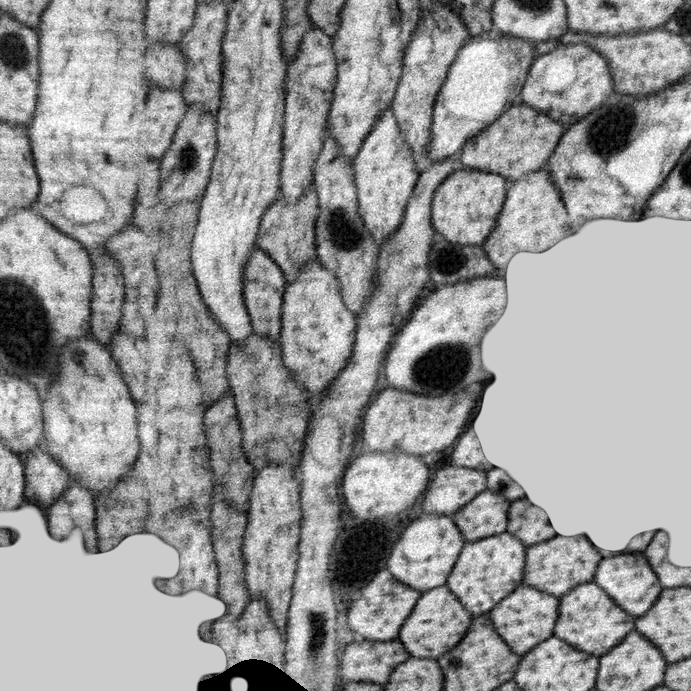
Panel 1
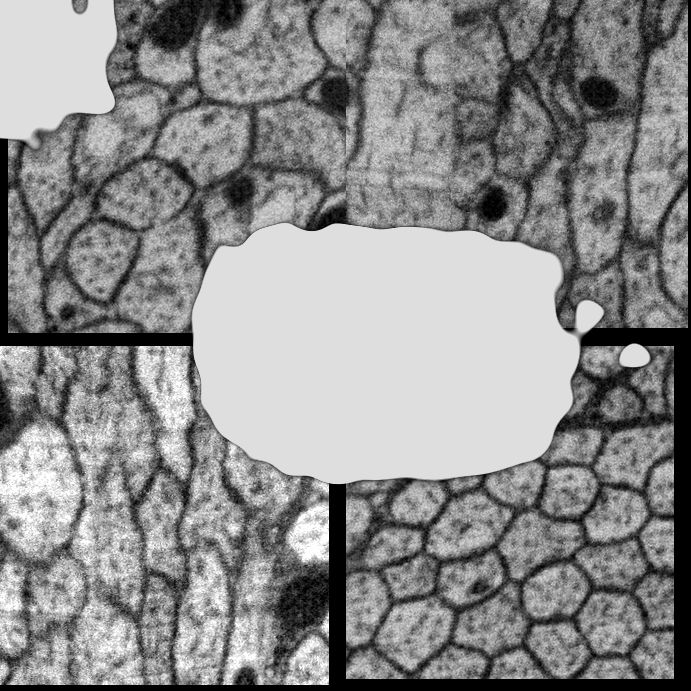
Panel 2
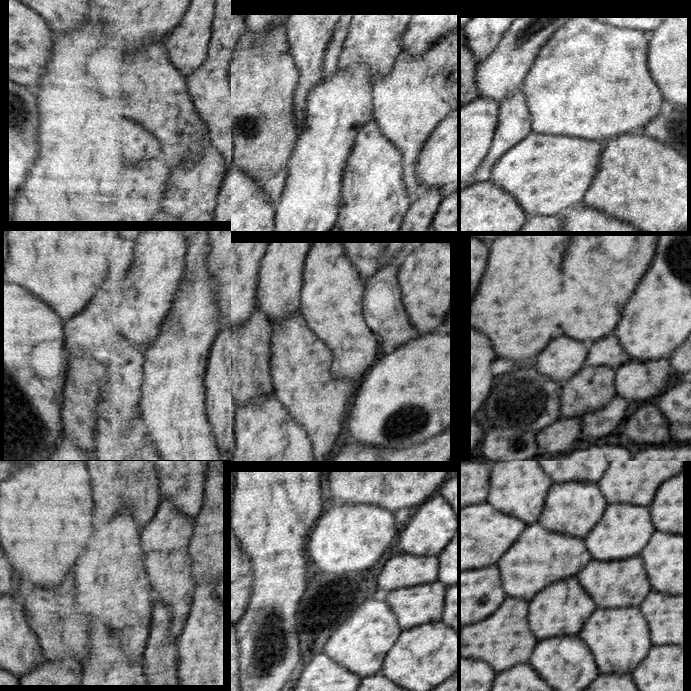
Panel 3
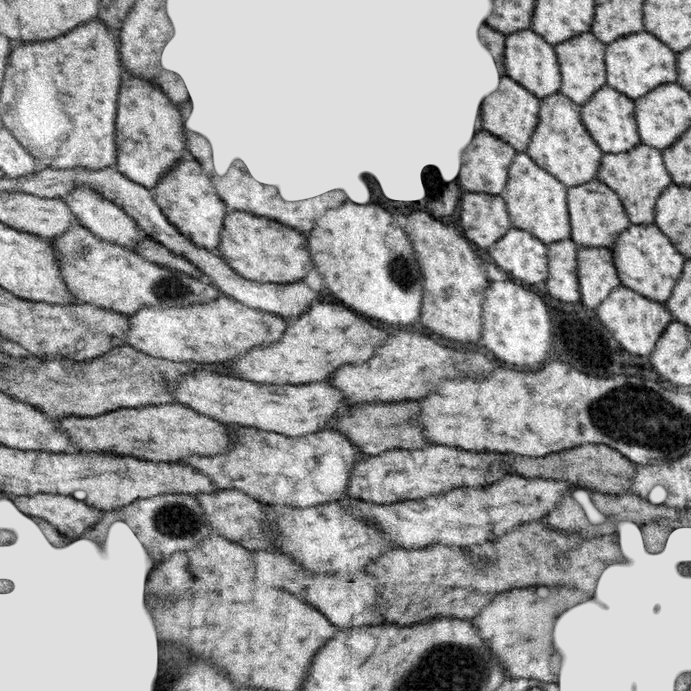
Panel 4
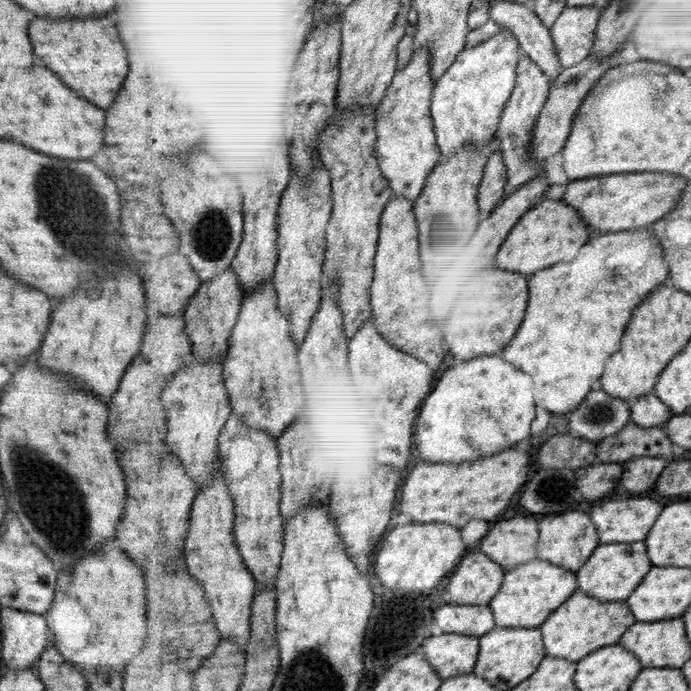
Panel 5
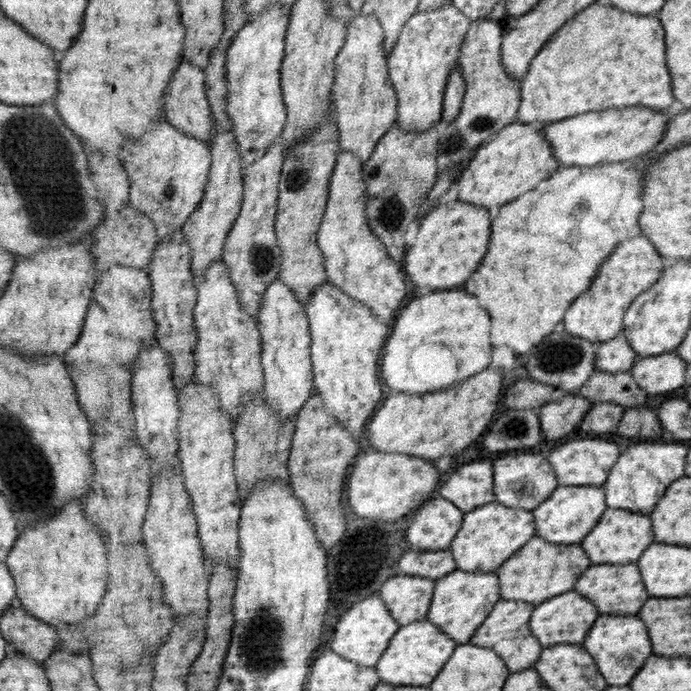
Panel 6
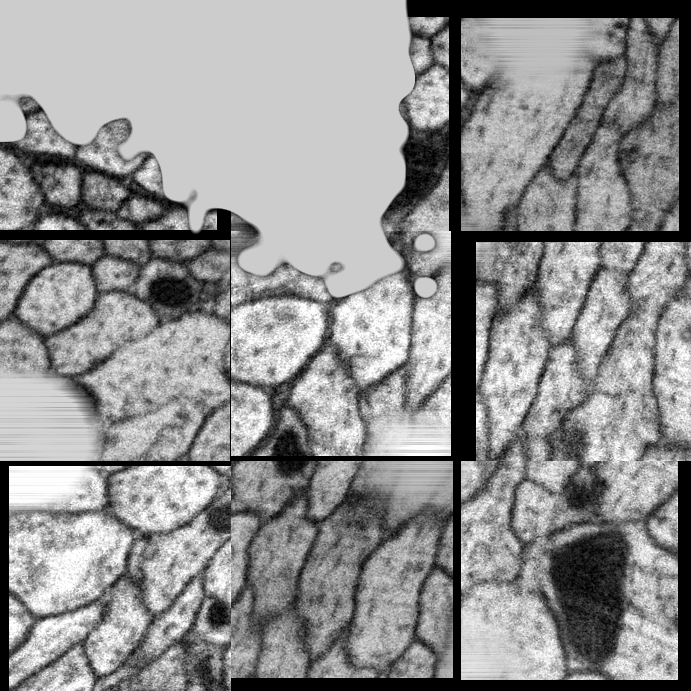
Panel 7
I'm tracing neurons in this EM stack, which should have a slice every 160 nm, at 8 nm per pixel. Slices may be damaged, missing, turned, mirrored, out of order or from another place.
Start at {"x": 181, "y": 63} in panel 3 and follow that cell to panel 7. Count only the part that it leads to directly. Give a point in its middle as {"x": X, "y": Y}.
{"x": 438, "y": 599}

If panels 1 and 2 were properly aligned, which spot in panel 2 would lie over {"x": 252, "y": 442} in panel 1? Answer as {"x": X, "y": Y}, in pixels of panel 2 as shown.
{"x": 191, "y": 495}

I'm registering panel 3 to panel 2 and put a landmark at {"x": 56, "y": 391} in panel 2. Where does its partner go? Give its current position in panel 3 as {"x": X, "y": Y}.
{"x": 76, "y": 396}

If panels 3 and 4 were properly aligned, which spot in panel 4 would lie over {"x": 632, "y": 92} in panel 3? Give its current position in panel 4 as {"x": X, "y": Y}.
{"x": 69, "y": 59}

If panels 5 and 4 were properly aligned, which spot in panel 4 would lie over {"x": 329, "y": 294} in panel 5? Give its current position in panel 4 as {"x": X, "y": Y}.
{"x": 243, "y": 408}

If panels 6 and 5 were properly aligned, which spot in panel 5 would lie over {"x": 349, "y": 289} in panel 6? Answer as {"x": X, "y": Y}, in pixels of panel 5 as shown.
{"x": 390, "y": 348}

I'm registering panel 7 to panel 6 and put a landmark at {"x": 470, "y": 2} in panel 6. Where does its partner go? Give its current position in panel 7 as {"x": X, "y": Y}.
{"x": 155, "y": 656}

